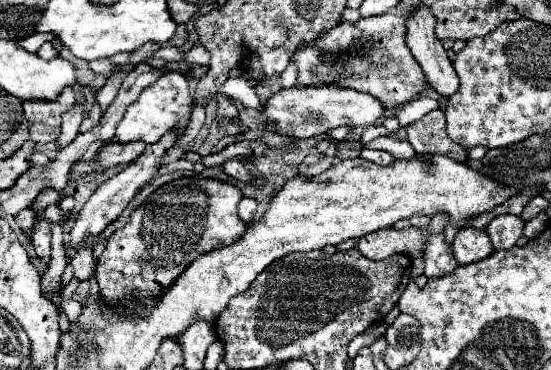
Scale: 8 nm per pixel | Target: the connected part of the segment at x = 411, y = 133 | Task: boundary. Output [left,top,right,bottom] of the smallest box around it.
[408,109,466,161]

